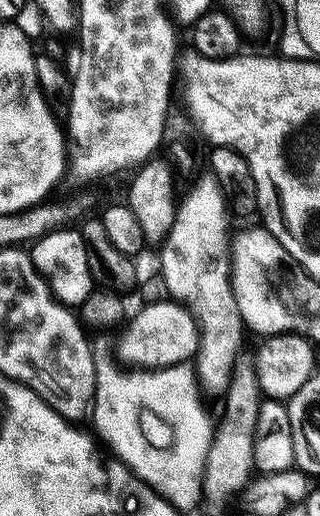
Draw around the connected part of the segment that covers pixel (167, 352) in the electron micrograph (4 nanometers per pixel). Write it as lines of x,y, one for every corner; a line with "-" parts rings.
167,301
147,303
141,309
143,311
134,320
131,318
125,324
126,332
118,343
117,354
120,359
122,354
123,364
138,369
157,369
172,367
175,363
184,363
197,356
200,327
189,306
178,301

